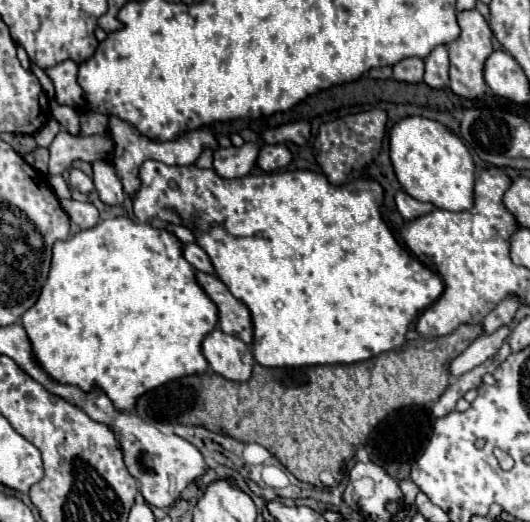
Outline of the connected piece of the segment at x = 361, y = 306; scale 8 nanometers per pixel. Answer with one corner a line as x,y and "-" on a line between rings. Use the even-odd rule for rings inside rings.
144,161
138,167
140,177
140,189
132,195
134,215
140,221
160,219
166,223
182,223
188,225
196,237
198,245
208,253
216,275
226,283
230,293
240,299
252,313
254,323
254,341
252,341
252,353
254,359
264,367
304,367
304,365
350,365
358,361
366,361
370,357
376,357
380,353
386,353
390,349
400,347
406,341
406,331
418,315
430,307
444,291
442,279
424,267
416,257
412,257
392,235
388,225
382,219
380,203
384,199
382,185
372,179
370,175
358,177
346,185
334,187
328,183
328,179
314,171
284,171
284,173
252,173
240,179
224,179
216,175
214,169
200,169
196,165
188,167
170,167
160,161

